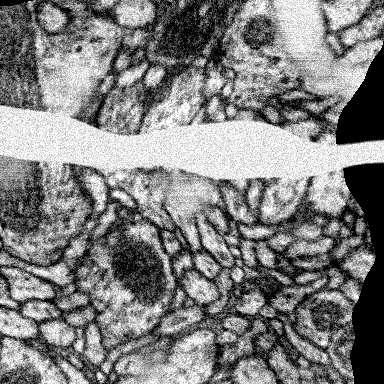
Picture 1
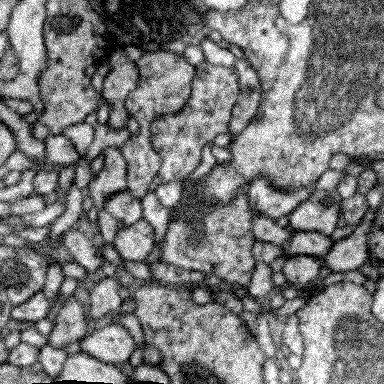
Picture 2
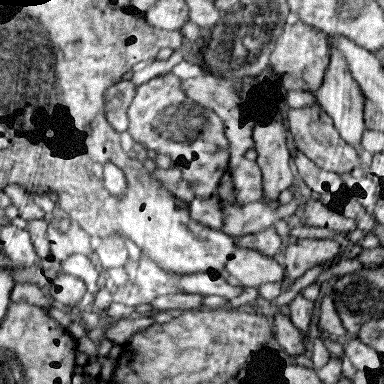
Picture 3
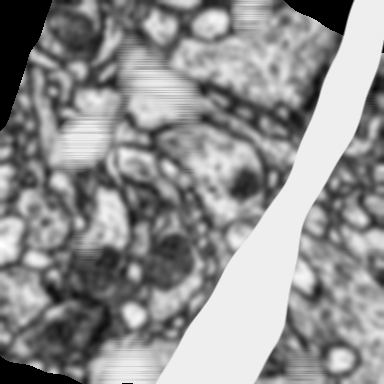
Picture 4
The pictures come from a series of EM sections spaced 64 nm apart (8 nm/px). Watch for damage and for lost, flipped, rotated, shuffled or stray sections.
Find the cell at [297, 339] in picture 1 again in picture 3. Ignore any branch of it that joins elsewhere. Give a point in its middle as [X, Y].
[329, 321]

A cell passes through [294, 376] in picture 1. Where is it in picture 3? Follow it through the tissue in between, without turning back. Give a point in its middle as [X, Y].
[301, 312]

